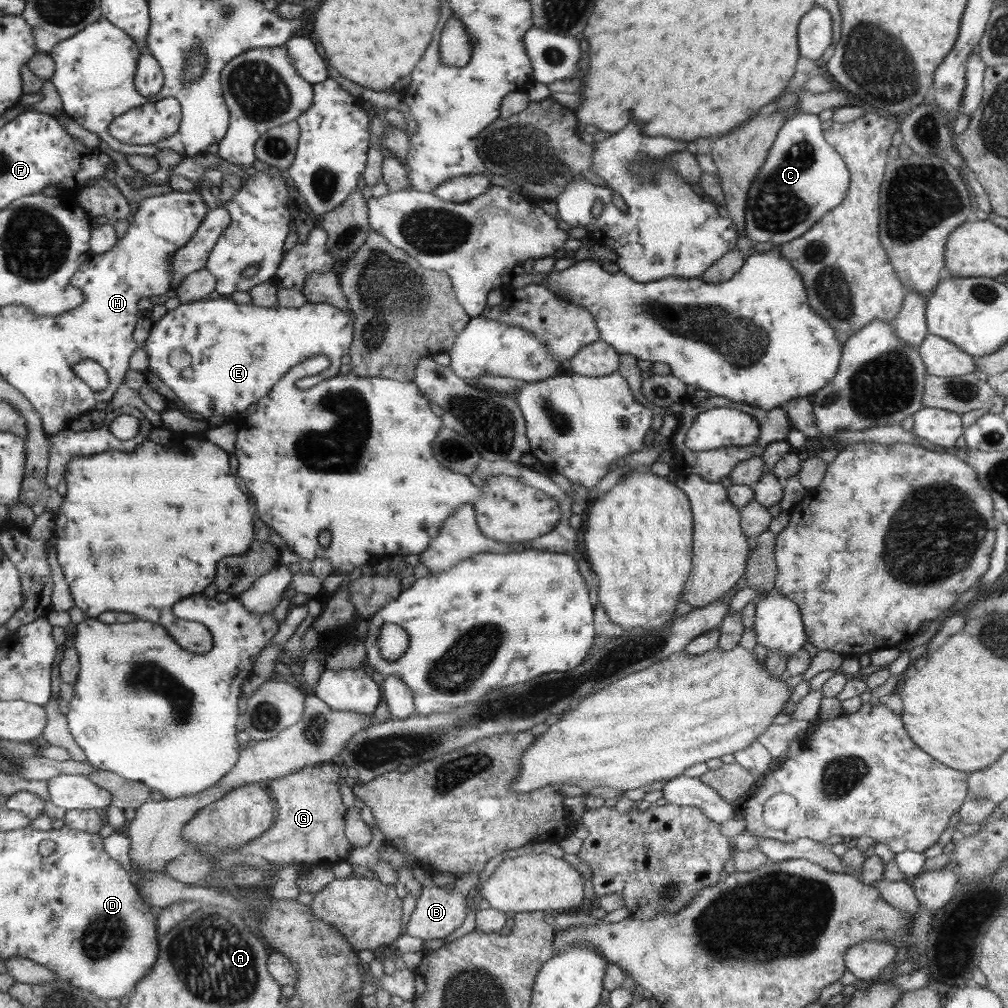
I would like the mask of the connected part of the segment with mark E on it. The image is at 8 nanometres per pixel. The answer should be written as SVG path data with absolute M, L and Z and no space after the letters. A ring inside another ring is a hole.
M210 297L208 299L203 299L200 301L190 302L190 303L181 303L178 308L172 311L167 311L160 320L152 323L151 331L148 338L145 341L145 351L148 354L148 372L152 372L160 380L168 387L170 387L176 393L176 396L182 400L182 402L194 412L198 412L198 414L202 414L204 419L210 419L211 416L229 416L236 415L237 417L244 412L250 406L250 404L254 404L254 402L258 402L262 396L266 396L268 390L274 387L285 373L288 373L291 366L296 366L300 361L304 361L307 358L316 355L324 355L327 356L329 360L329 366L327 369L320 371L316 374L312 374L308 377L304 377L299 379L296 382L296 387L299 389L309 389L314 386L317 386L322 380L328 380L328 378L334 378L335 375L340 374L340 358L342 356L349 354L349 350L353 341L353 318L348 318L346 316L346 312L342 312L342 310L338 310L338 308L334 308L334 306L328 306L328 304L312 304L307 302L301 308L282 308L282 306L278 306L278 308L265 308L260 306L255 306L252 304L236 304L231 300L230 297ZM176 348L180 348L180 350L184 350L184 352L188 352L192 357L192 361L190 366L186 366L186 368L178 369L174 368L170 365L170 354L172 354L172 350L176 350Z

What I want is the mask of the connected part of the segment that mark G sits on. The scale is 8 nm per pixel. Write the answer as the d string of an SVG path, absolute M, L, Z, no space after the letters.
M331 763L313 767L306 766L288 776L274 778L270 784L270 793L274 794L274 799L280 804L278 820L264 834L250 841L238 851L245 855L262 857L269 863L282 866L316 862L331 866L340 861L347 861L354 846L351 846L345 835L345 815L348 814L348 809L342 803L340 794L340 784L343 782L340 772L340 765Z

